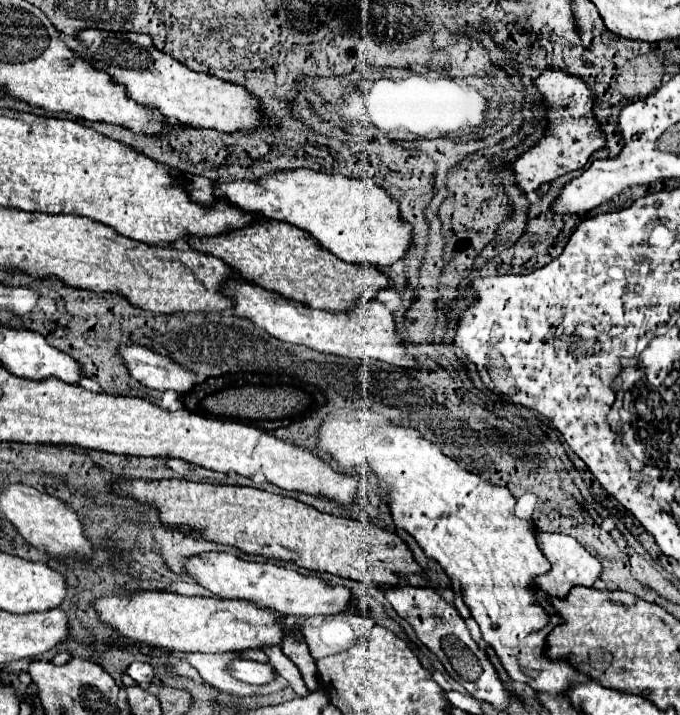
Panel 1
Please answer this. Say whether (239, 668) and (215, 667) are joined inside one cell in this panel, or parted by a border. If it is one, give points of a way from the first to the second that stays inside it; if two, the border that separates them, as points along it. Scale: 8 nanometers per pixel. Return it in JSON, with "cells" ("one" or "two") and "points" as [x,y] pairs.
{"cells":"two","points":[[237,658],[233,659],[226,666],[227,673],[237,679],[237,681],[253,685],[264,685],[276,681]]}

